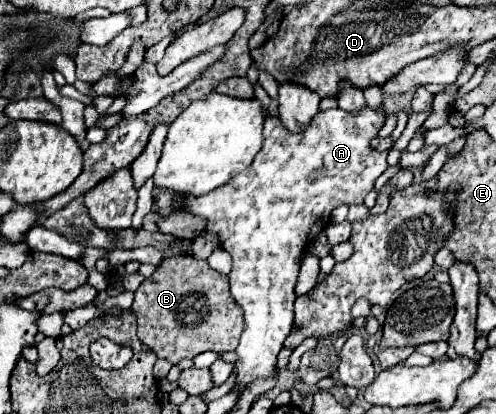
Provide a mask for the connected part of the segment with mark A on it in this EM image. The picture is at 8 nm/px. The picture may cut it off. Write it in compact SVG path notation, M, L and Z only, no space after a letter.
M339 107L319 111L309 127L301 133L285 131L277 115L269 115L263 127L263 147L255 155L253 163L241 171L233 181L213 189L203 197L173 193L173 199L181 205L183 211L189 211L207 221L205 231L217 233L221 247L233 257L233 269L229 273L231 295L241 305L245 313L245 329L241 333L239 345L235 349L237 361L233 365L235 383L231 393L237 397L257 379L275 377L277 353L283 347L287 333L293 327L293 303L295 303L295 285L299 275L299 259L307 249L307 243L313 241L319 227L323 229L325 215L339 205L361 205L367 193L373 189L375 179L389 169L387 153L381 153L371 147L371 139L377 137L379 129L385 123L385 111L363 107L361 111L349 113Z

